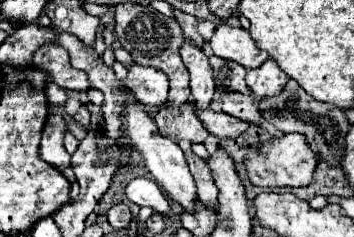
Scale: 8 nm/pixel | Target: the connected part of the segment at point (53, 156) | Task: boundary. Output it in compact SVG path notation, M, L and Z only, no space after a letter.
M53 114L47 120L41 146L39 146L41 160L49 162L51 166L57 166L57 170L61 172L67 166L71 166L71 156L65 152L65 146L63 146L63 134L65 134L65 118L61 114Z

